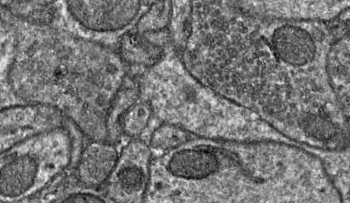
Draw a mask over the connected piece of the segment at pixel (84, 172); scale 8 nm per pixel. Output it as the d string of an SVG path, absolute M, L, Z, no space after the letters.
M88 141L76 168L79 181L86 186L102 184L114 169L119 148L107 142Z

